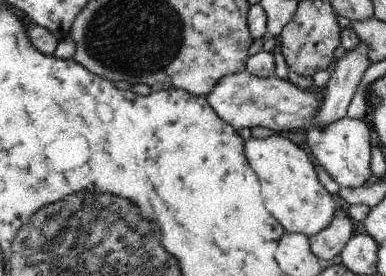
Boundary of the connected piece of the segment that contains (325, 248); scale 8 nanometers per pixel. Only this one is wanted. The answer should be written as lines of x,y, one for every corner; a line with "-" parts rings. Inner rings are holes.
337,208
334,222
323,231
309,237
312,252
320,260
332,260
345,249
359,225
348,215
348,211

